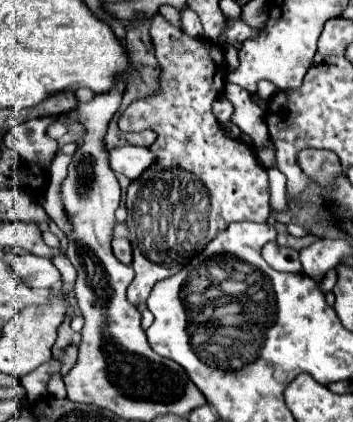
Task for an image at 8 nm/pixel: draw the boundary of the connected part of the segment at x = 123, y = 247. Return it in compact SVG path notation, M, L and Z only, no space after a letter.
M114 237L112 251L114 251L118 261L122 261L124 265L132 265L132 247L130 247L130 241L126 237Z

